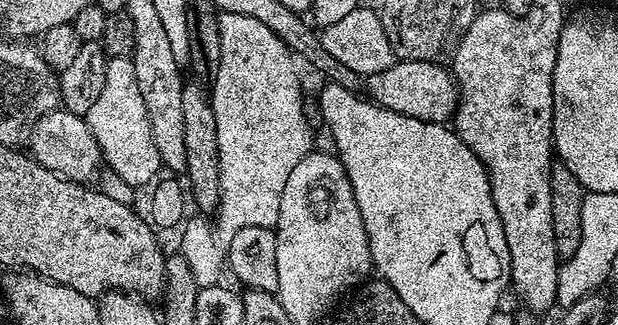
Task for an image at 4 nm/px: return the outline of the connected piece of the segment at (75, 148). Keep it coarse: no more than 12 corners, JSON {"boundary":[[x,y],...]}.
{"boundary":[[58,108],[28,131],[28,153],[92,183],[101,149],[82,115]]}

